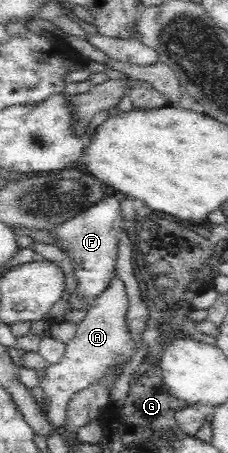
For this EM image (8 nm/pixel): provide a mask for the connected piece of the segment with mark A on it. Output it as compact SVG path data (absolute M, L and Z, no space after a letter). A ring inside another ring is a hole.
M118 276L114 277L110 287L96 298L96 305L90 307L86 318L77 325L77 331L73 339L66 344L62 359L54 365L48 365L45 369L46 378L40 381L39 387L45 396L47 419L56 427L62 428L64 425L67 407L72 396L105 377L114 363L128 362L138 351L134 348L134 342L128 334L125 317L128 310L126 298L124 283Z

